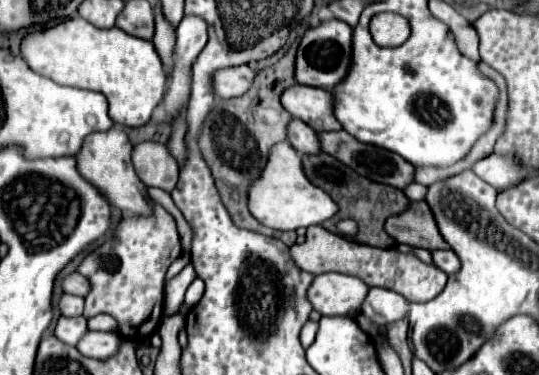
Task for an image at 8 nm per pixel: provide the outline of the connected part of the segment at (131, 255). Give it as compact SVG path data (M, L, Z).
M155 203L155 215L125 217L115 237L105 241L79 265L79 273L85 275L93 289L85 297L85 317L107 313L115 317L119 335L133 343L145 341L161 323L163 317L163 279L169 265L181 255L181 239L175 219Z

